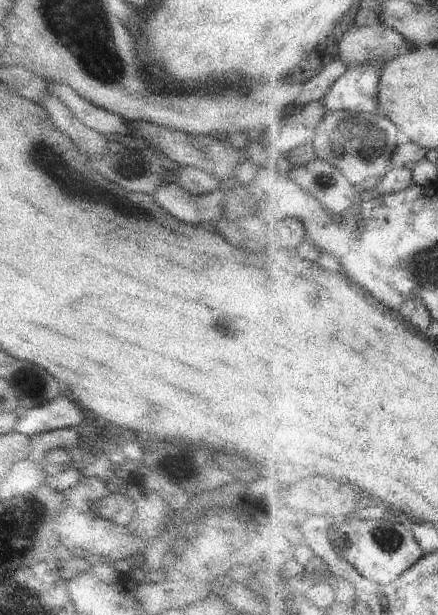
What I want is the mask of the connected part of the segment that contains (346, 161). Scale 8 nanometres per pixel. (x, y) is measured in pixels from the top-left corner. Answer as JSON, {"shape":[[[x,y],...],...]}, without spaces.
{"shape":[[[338,110],[331,112],[320,124],[313,141],[319,158],[340,167],[355,185],[361,186],[364,180],[389,173],[392,156],[398,148],[399,126],[388,117],[376,113]]]}

